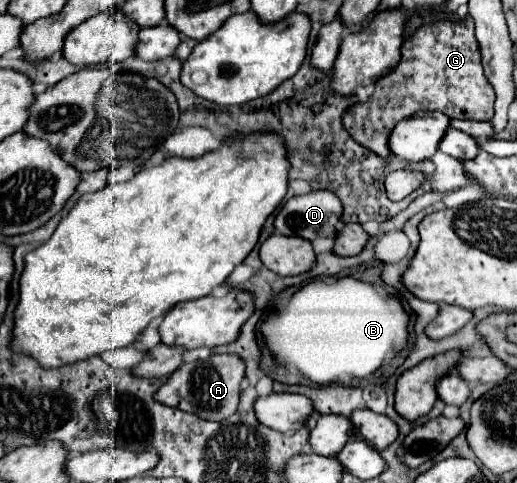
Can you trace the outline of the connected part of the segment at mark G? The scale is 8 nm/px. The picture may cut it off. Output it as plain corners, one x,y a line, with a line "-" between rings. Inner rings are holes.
467,16
463,22
431,22
421,26
411,38
401,46
401,62
387,76
377,80
375,94
365,102
353,106
343,124
347,132
365,148
387,158
391,128
403,118
413,116
419,110
437,110
449,118
461,120
489,120
493,116
495,92
483,74
481,50
475,38
473,20
-
431,58
431,62
423,62

